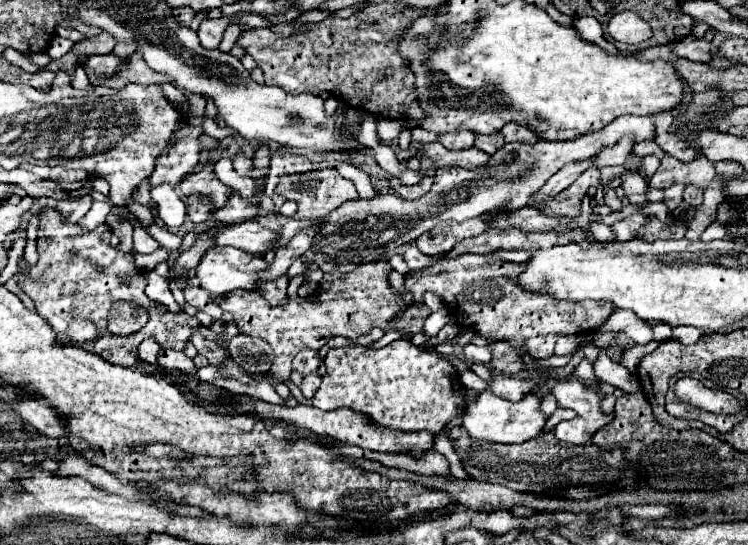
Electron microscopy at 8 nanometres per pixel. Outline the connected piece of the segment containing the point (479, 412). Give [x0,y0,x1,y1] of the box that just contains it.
[463,391,549,445]

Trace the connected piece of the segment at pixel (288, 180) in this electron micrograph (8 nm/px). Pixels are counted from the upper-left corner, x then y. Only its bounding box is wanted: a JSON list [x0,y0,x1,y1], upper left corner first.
[275,167,359,221]

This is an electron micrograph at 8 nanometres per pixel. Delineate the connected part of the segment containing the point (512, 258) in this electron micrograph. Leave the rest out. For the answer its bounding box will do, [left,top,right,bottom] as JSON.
[498,250,531,263]

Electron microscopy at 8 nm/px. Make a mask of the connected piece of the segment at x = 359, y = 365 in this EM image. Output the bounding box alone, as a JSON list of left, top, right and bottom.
[313,339,465,431]

